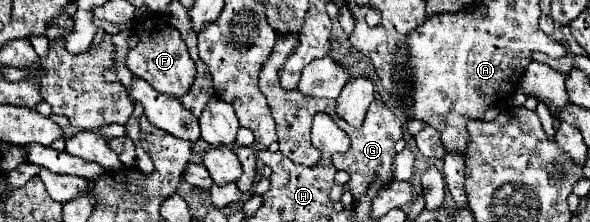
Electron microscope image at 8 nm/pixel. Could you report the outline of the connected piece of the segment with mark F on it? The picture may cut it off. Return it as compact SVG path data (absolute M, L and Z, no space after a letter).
M153 17L153 19L147 19L147 21L137 21L135 23L135 33L139 35L139 43L137 43L135 49L131 49L127 53L129 71L135 77L145 79L159 93L173 95L177 99L183 97L195 81L195 63L189 57L187 45L181 39L179 31L165 25L163 19Z

